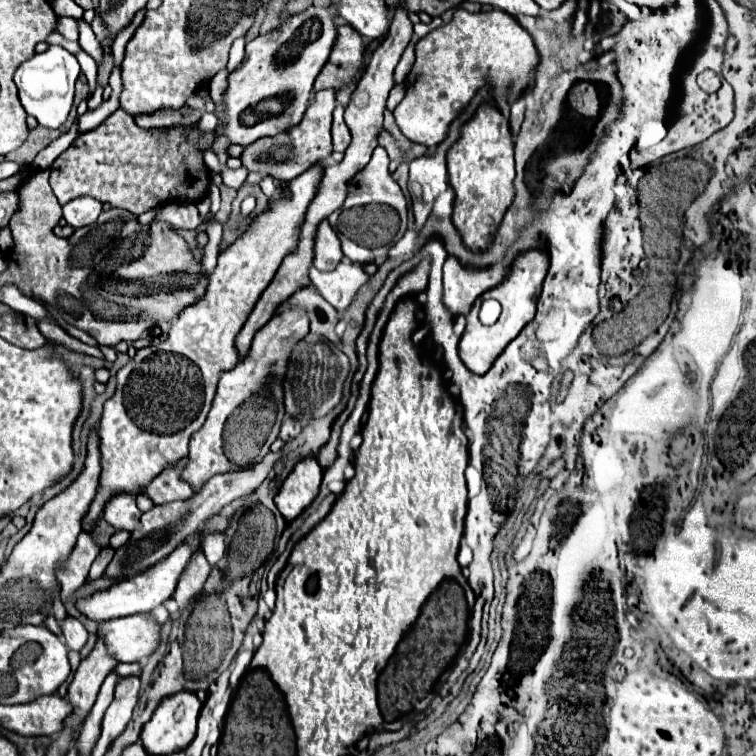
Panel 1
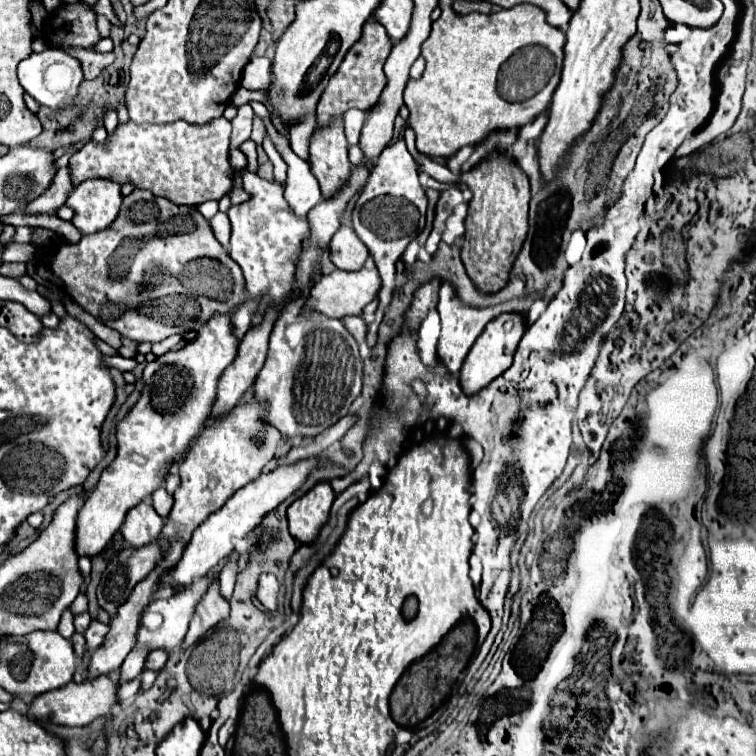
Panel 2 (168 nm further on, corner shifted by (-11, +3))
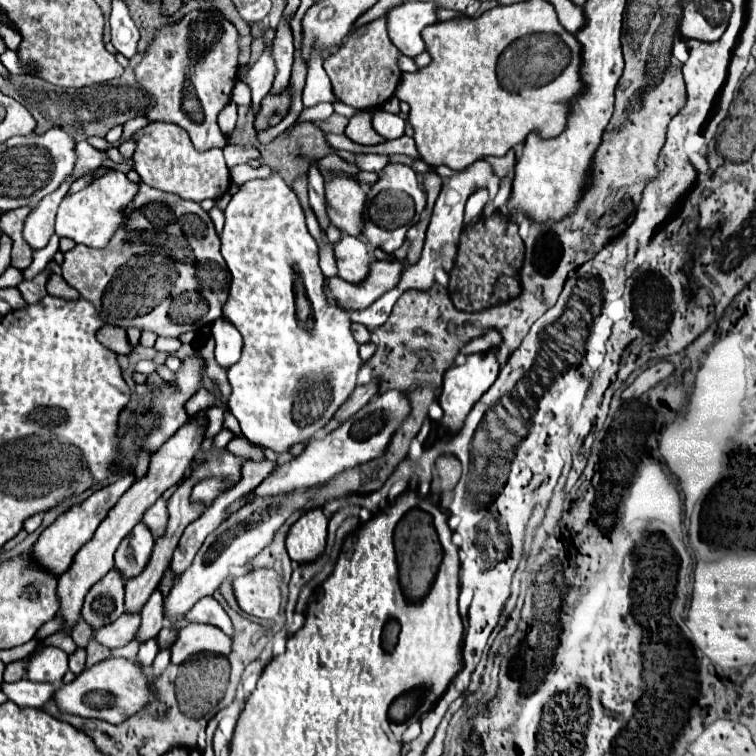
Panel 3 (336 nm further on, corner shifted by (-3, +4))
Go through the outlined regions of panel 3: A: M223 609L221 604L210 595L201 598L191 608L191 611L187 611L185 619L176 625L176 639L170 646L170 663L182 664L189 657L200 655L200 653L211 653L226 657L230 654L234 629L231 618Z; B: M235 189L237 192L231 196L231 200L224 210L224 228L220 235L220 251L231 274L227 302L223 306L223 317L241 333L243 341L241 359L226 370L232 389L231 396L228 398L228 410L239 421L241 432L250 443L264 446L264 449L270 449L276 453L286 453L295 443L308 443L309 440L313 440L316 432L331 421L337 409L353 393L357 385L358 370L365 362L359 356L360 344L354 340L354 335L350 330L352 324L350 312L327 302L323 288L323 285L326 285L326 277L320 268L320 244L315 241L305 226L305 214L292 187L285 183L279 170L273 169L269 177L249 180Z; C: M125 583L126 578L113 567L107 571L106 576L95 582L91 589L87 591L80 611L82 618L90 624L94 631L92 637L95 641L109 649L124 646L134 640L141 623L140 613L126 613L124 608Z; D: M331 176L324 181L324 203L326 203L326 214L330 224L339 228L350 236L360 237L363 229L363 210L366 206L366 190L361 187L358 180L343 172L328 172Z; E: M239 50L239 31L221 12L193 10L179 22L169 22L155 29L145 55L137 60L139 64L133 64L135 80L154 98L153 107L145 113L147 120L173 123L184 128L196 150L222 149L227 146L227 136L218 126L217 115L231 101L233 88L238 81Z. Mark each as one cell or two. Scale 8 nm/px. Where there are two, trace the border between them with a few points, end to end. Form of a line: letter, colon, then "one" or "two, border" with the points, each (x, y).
A: two, border (176, 629), (191, 621), (204, 622), (215, 625), (231, 637)
B: one
C: two, border (125, 613), (109, 623), (94, 631)
D: one
E: one

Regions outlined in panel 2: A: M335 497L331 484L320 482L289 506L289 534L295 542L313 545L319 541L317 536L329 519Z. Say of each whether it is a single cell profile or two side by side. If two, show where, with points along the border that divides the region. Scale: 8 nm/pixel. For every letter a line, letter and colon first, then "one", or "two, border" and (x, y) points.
A: one

